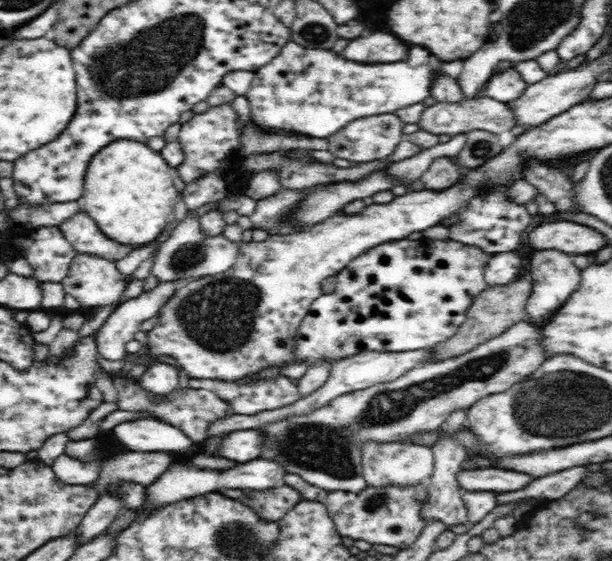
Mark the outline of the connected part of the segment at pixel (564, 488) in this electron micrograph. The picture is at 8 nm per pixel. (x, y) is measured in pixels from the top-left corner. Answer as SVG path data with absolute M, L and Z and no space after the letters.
M575 466L535 478L517 491L497 496L498 505L513 503L523 498L537 498L542 502L553 501L567 495L585 477L588 477L587 467Z

